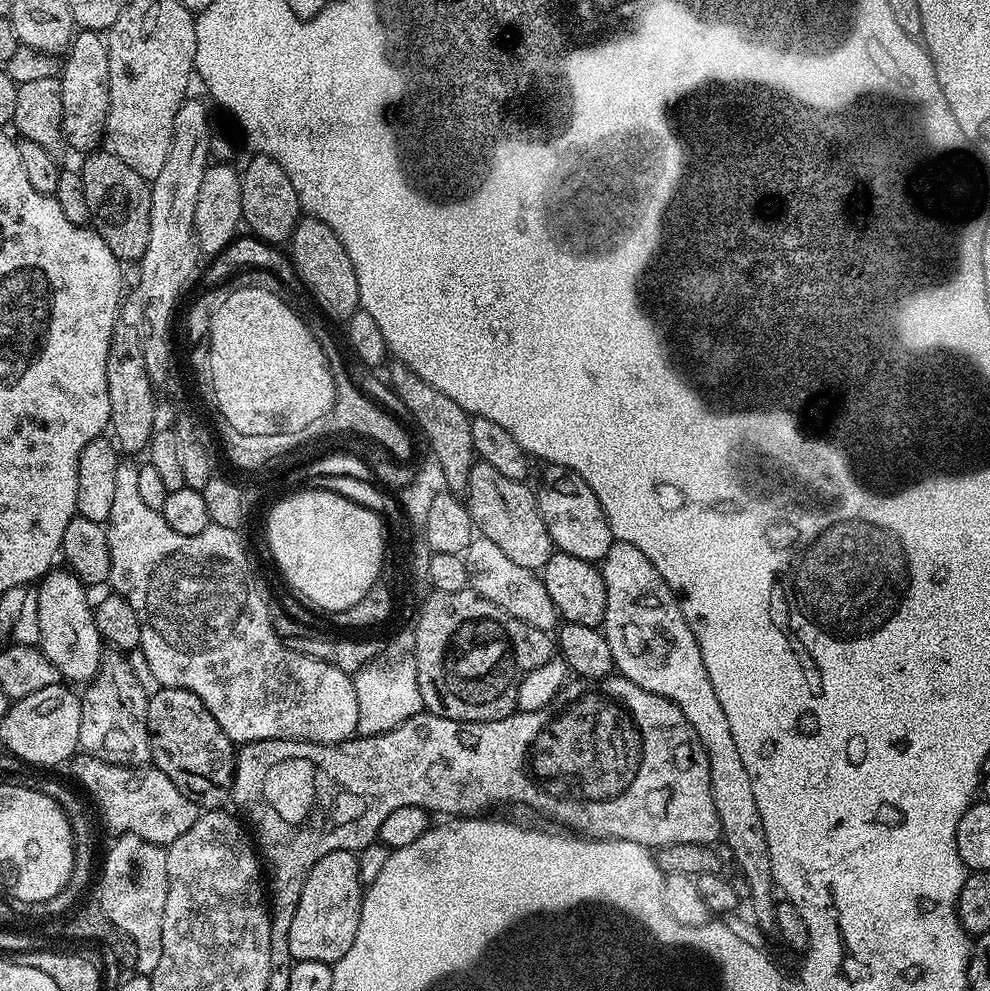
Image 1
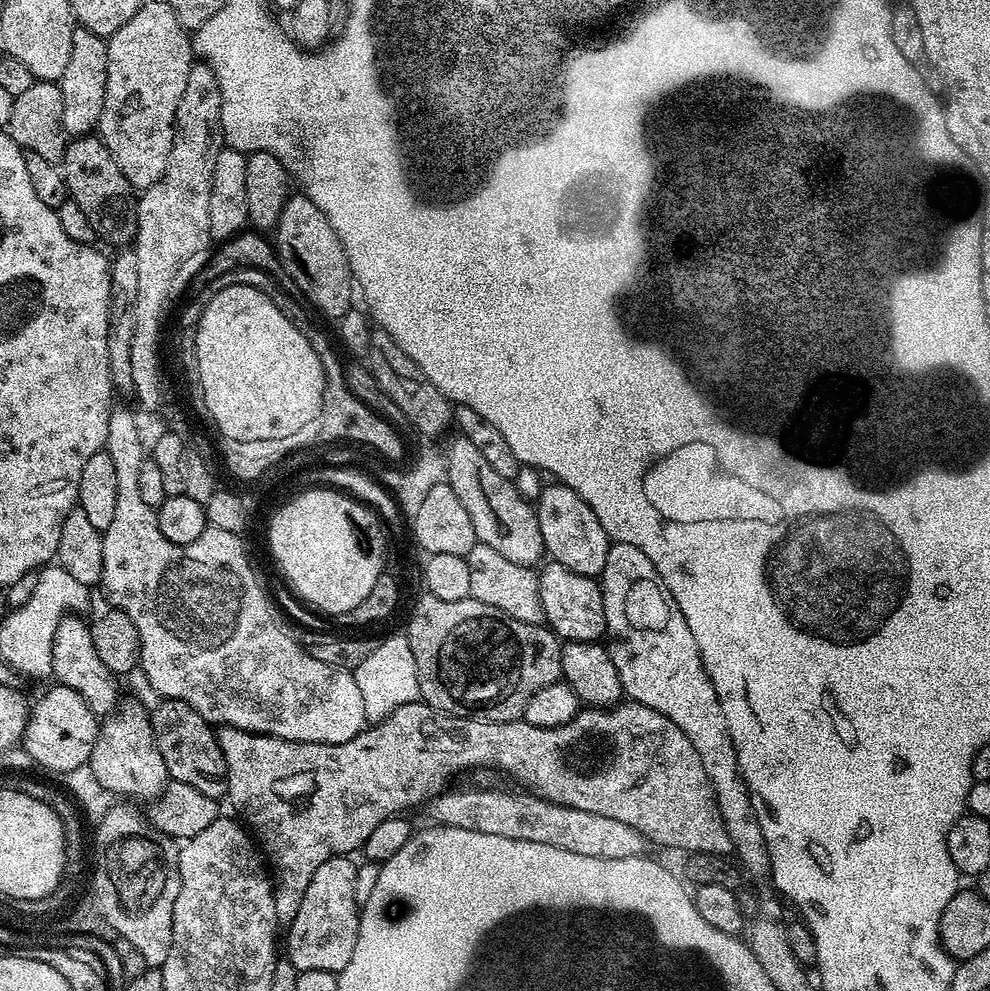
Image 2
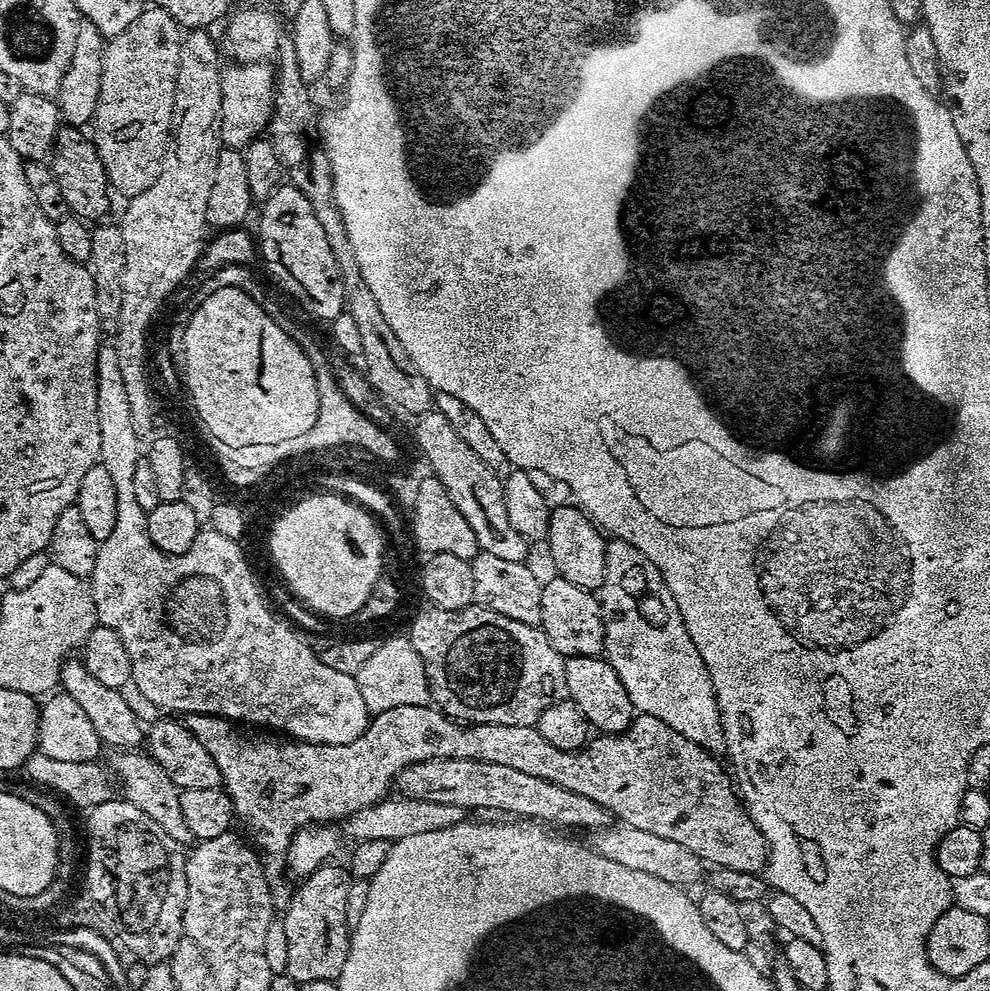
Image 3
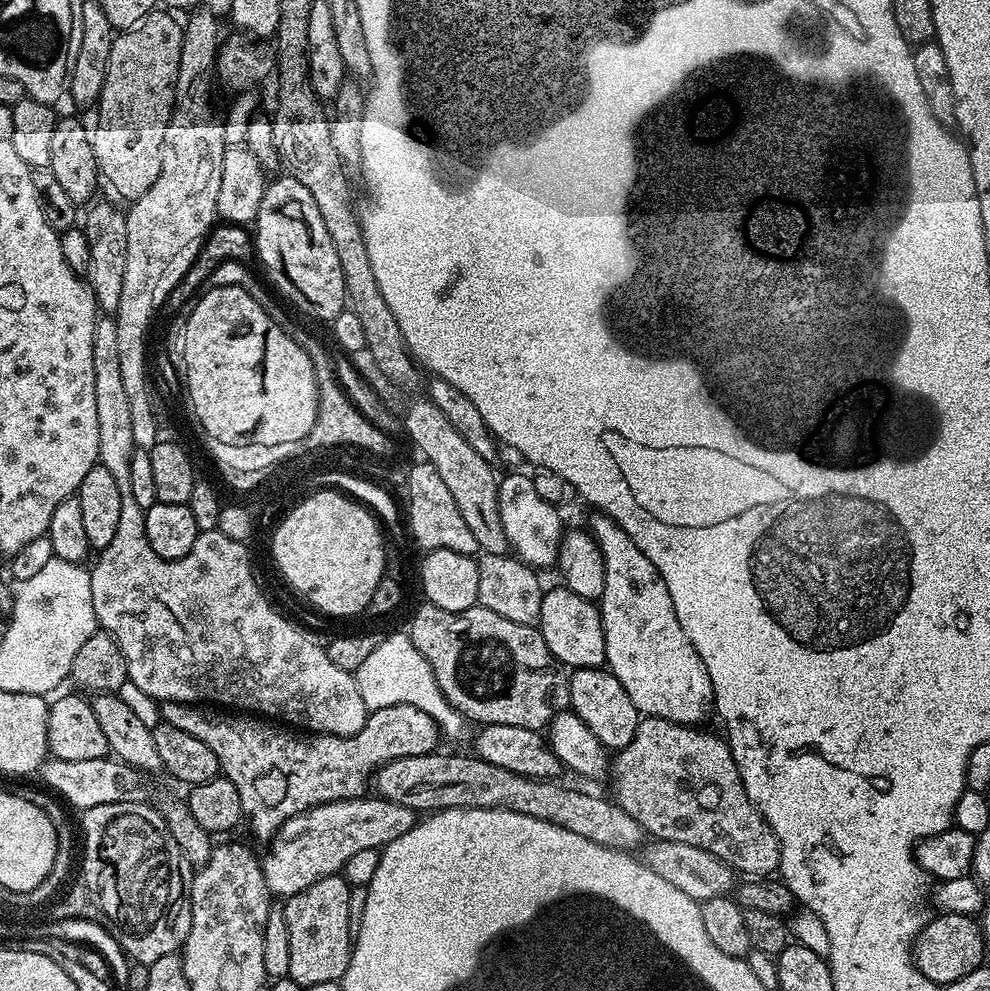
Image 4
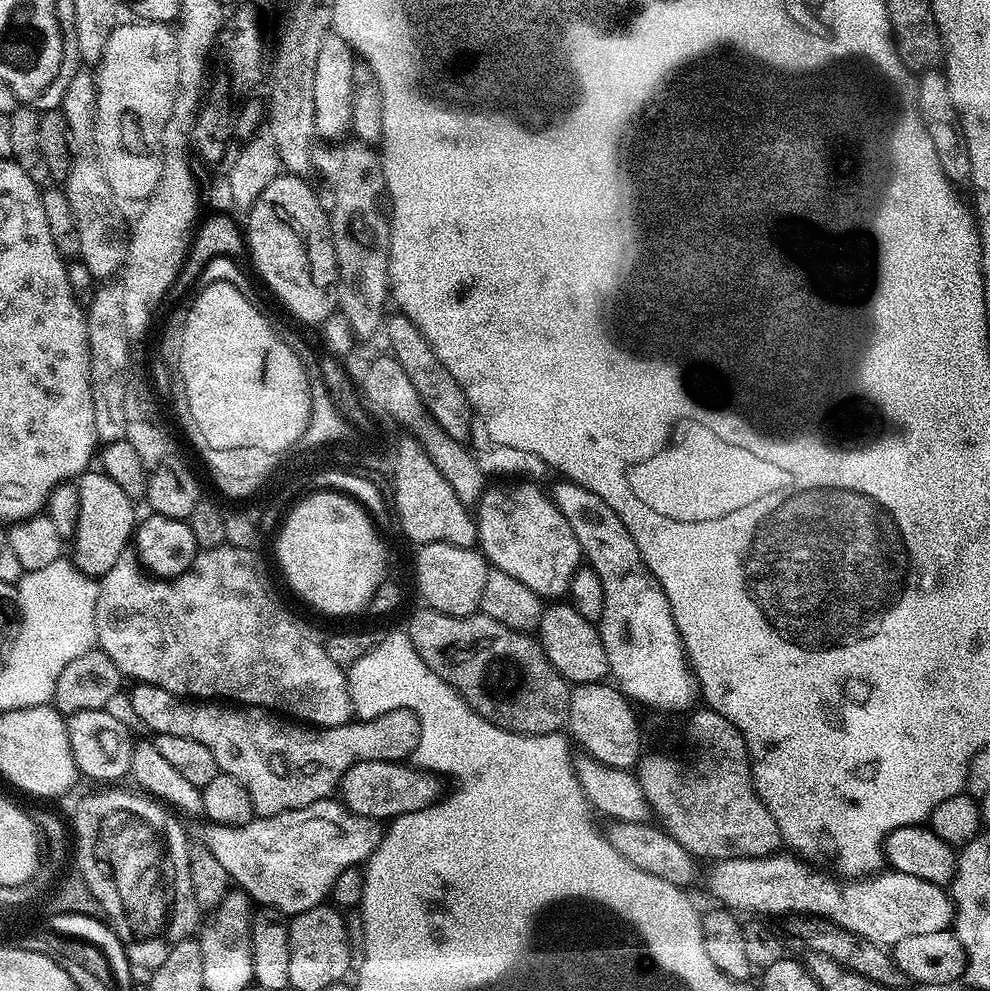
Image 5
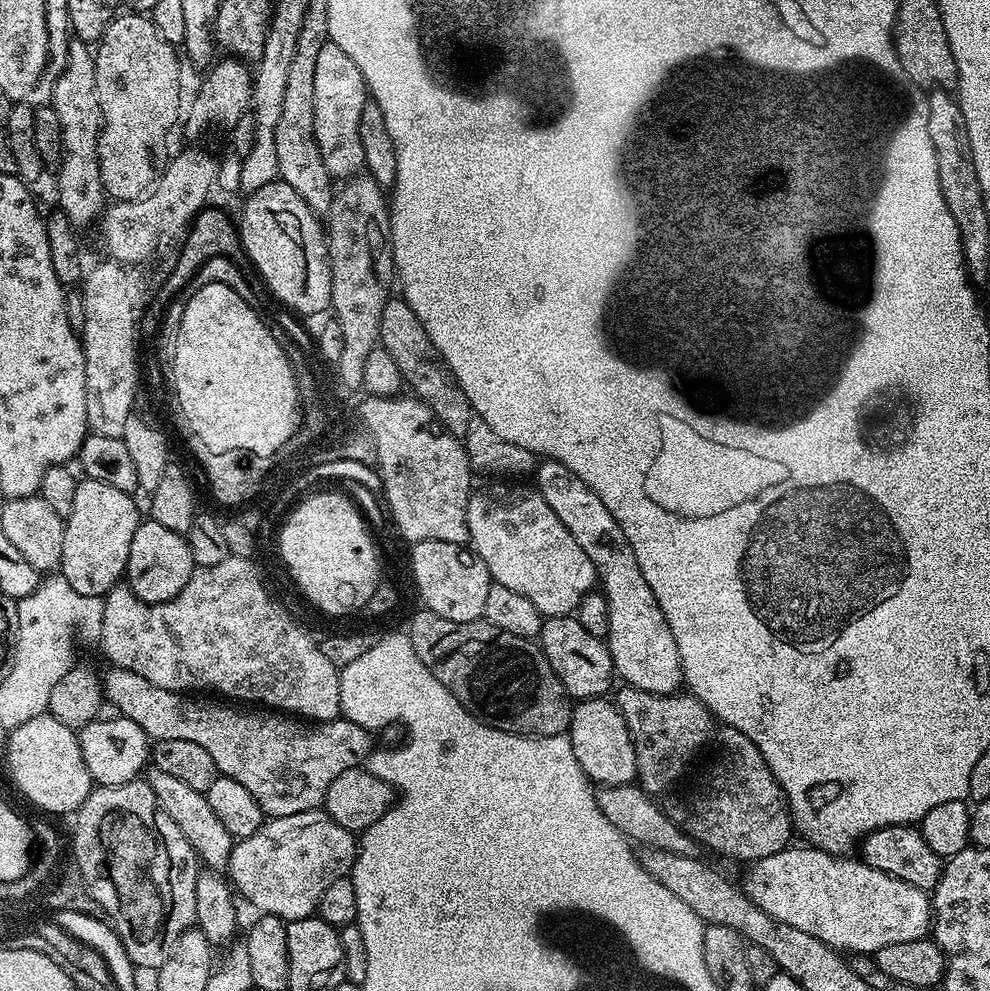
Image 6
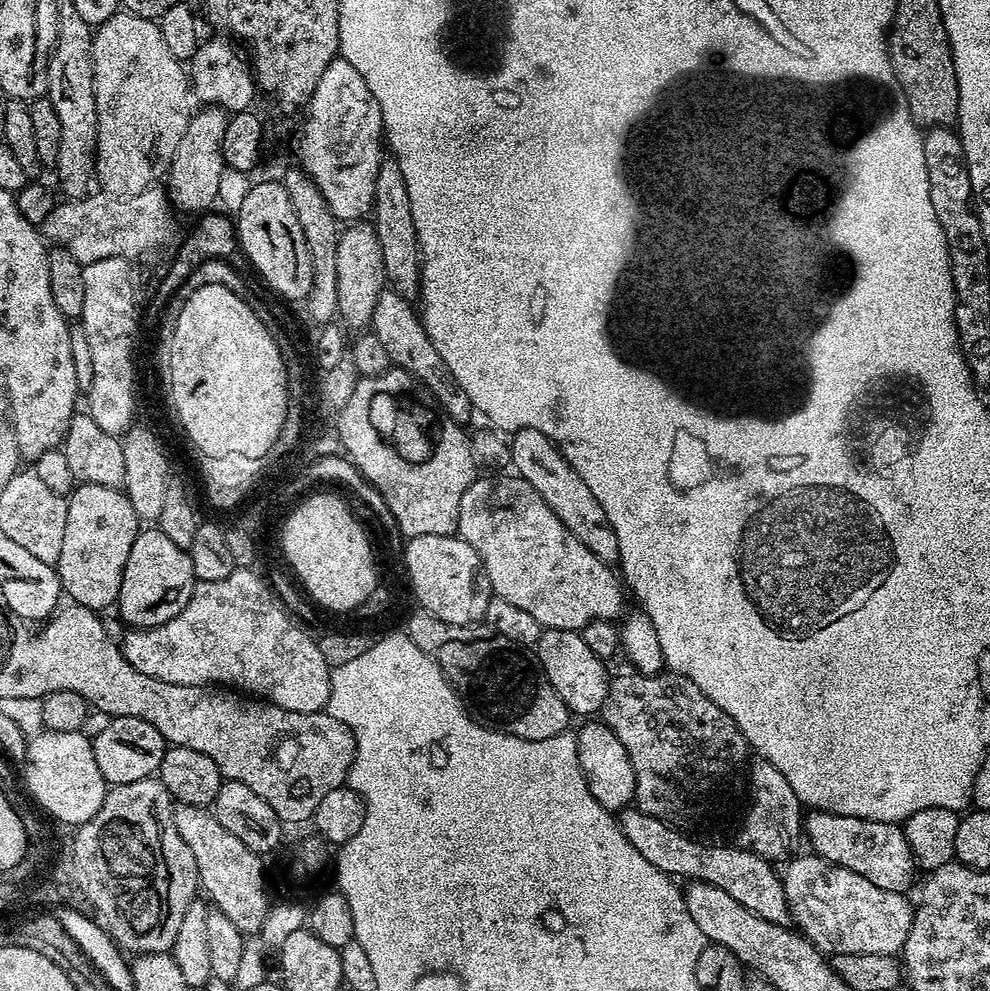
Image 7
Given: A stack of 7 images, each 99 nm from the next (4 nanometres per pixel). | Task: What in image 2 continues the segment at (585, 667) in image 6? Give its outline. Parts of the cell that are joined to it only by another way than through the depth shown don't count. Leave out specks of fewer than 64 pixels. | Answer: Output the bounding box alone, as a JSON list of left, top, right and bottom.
[538,562,607,642]

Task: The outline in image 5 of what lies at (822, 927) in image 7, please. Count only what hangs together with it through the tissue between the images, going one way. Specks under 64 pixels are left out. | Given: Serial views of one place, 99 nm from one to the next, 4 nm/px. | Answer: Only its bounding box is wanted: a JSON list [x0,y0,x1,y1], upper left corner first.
[708,854,955,946]

